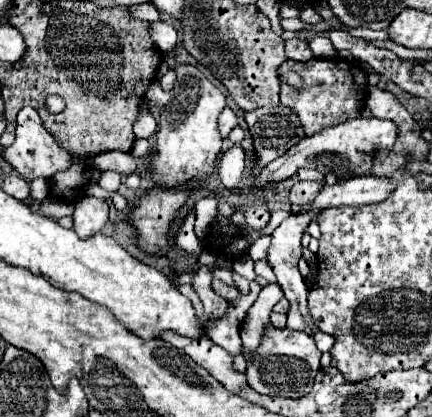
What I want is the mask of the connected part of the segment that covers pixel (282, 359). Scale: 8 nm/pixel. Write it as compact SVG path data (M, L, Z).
M271 324L265 326L259 348L251 354L247 354L243 348L241 354L247 360L247 384L259 394L273 394L283 398L301 398L311 392L321 358L321 352L317 350L315 340L309 334L295 332L289 328L279 330Z

